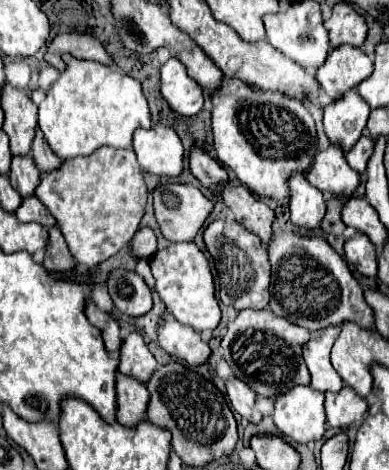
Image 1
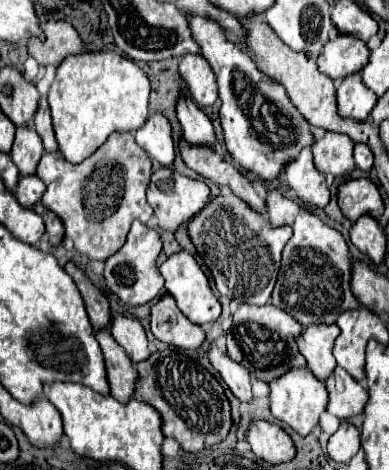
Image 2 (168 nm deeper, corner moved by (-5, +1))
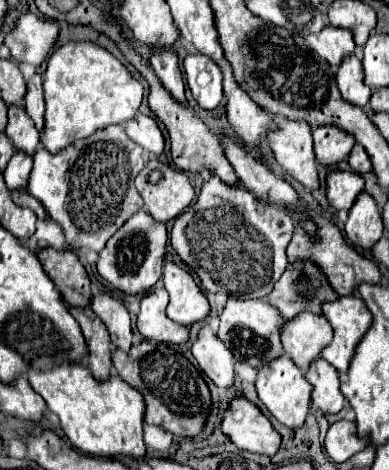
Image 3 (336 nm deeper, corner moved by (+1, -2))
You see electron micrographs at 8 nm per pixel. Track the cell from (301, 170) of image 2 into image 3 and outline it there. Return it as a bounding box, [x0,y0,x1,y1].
[268,116,318,188]

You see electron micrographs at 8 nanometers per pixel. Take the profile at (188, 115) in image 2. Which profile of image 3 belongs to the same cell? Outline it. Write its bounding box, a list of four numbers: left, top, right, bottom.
[150,48,186,104]

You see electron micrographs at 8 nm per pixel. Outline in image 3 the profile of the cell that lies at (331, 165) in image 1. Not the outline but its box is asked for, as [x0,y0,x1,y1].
[314,126,354,166]

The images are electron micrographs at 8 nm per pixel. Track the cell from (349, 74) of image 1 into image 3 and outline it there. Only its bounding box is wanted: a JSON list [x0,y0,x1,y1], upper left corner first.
[306,24,354,66]

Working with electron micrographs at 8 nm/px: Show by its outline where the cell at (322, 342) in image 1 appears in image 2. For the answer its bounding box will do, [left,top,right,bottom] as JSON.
[298,325,338,381]

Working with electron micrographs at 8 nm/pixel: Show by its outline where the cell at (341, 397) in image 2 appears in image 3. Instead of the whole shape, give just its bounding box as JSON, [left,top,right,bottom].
[304,358,344,414]

